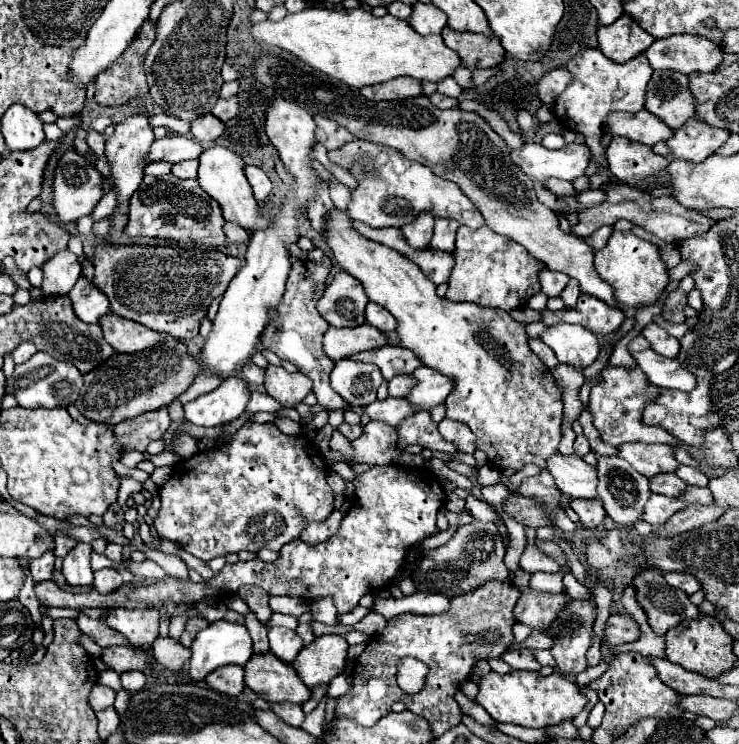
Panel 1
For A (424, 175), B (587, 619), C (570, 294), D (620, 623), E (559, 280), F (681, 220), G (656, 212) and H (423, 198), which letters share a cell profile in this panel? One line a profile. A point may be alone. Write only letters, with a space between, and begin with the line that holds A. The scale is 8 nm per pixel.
A H
B
C
D
E
F G

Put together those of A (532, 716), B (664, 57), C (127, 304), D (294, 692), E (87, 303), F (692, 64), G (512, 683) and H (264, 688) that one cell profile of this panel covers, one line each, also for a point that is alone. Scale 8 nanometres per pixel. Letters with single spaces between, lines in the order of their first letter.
A G
B F
C
D H
E

